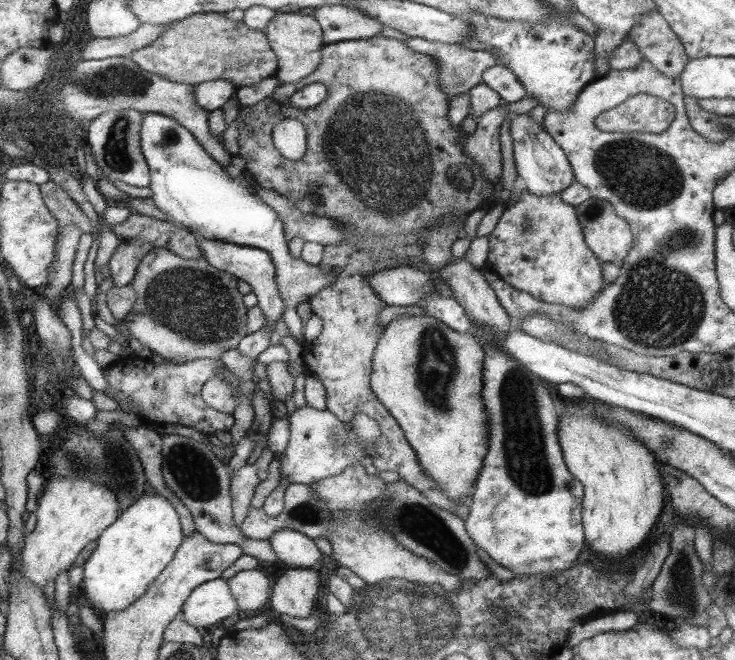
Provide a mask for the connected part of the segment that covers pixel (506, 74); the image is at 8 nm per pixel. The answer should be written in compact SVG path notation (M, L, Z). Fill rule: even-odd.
M496 64L492 66L492 68L488 67L488 70L482 73L482 83L487 84L492 90L495 90L508 104L519 102L520 100L523 100L523 98L526 98L528 94L527 89L520 84L520 78L510 69L500 64Z

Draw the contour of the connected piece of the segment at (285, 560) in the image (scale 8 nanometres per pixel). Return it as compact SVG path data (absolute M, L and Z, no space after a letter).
M284 528L274 532L269 538L270 544L283 564L288 568L317 569L320 565L322 552L316 547L314 539L298 530Z

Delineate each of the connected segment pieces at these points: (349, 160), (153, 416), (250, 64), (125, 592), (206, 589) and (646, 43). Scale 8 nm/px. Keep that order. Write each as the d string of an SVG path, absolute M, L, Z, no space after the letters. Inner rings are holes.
M382 36L327 44L323 48L323 62L315 74L308 75L308 78L298 83L281 83L264 101L250 107L239 107L242 123L238 128L238 155L246 160L245 170L258 179L264 188L276 190L290 200L314 197L314 215L326 215L344 225L343 244L324 248L320 267L324 269L324 273L328 273L330 267L338 267L340 272L328 286L318 290L318 294L309 300L313 314L321 319L322 327L320 334L308 339L303 346L303 366L322 382L326 388L327 409L335 413L341 421L352 427L356 415L364 413L379 424L380 436L374 440L372 446L366 448L367 461L372 461L378 471L398 472L404 482L421 493L424 490L436 490L436 481L424 473L419 455L407 440L402 426L371 388L375 352L385 328L379 324L379 315L386 302L372 288L372 284L368 284L368 275L378 269L402 266L398 257L403 258L404 262L426 263L421 244L424 230L436 225L452 225L467 218L468 214L480 207L495 205L494 184L482 180L475 161L467 156L463 145L464 132L460 133L448 120L449 108L447 93L440 84L439 68L432 57L416 51L413 45L404 41ZM316 82L328 86L324 102L307 110L290 106L292 94ZM273 102L280 103L281 108L278 113L270 114L268 107ZM286 118L295 118L307 131L307 151L299 161L288 160L274 147L277 122ZM455 164L465 165L474 174L476 182L471 189L455 189L450 184L447 172Z
M196 359L182 365L158 361L155 364L134 364L134 368L124 366L125 364L119 362L102 368L109 385L103 393L116 400L122 410L129 414L134 413L142 420L188 426L208 436L218 430L231 432L235 424L233 415L221 413L207 405L202 394L204 384L209 382L212 376L220 373L222 380L226 380L227 386L232 388L232 396L239 398L243 395L240 391L239 378L220 360Z
M215 12L197 13L170 23L154 43L132 53L130 58L146 72L184 84L226 80L239 89L258 84L279 72L279 57L271 48L266 32Z
M154 492L142 495L136 503L119 513L119 518L100 535L100 545L85 564L83 593L98 613L124 611L158 579L175 558L186 537L175 505Z
M220 578L197 587L182 608L184 621L206 632L212 624L238 614L239 604L227 580Z
M656 9L642 15L640 22L629 31L628 37L635 41L639 51L650 63L671 79L683 74L691 62L683 41Z

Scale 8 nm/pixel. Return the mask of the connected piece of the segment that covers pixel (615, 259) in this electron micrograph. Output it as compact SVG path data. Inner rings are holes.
M594 196L575 209L591 251L602 263L622 263L635 245L630 222L617 214L607 200Z

